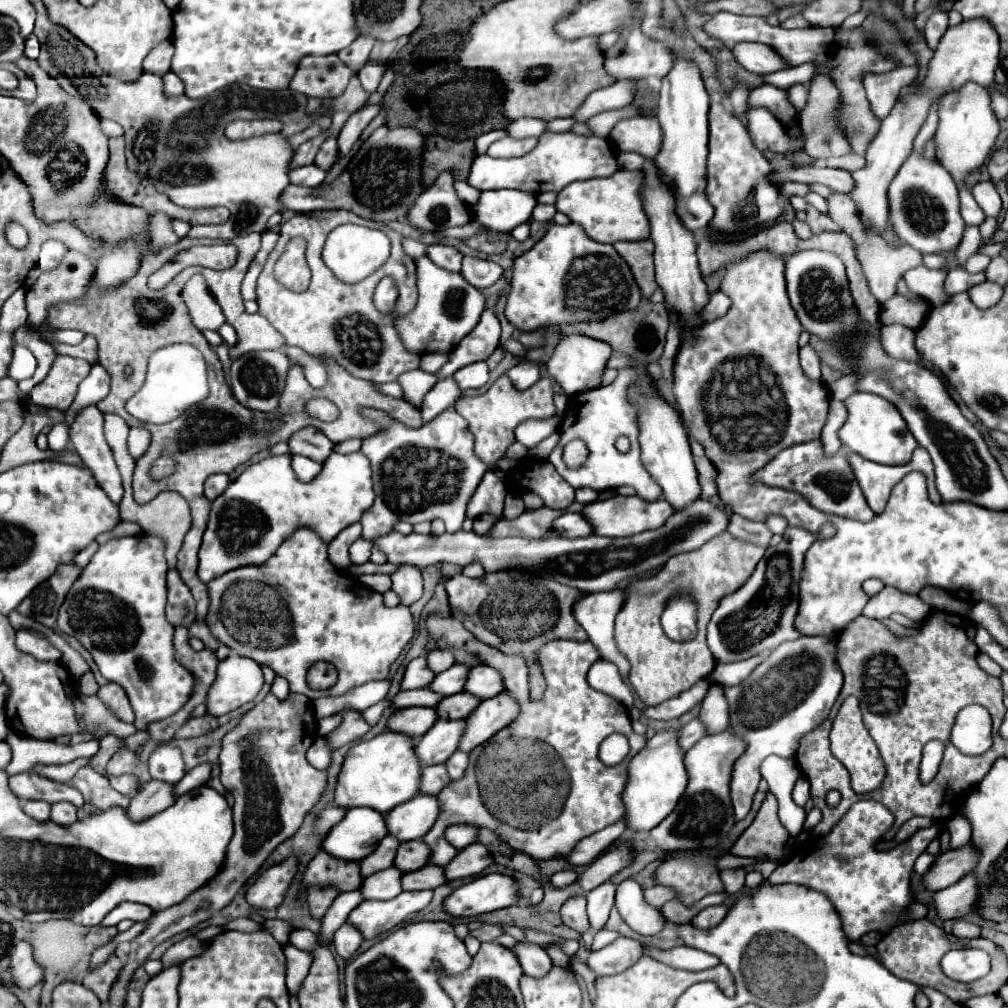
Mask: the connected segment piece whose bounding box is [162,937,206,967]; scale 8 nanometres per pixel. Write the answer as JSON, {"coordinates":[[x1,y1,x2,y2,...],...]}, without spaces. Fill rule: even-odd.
{"coordinates":[[186,937,184,941,172,945,166,951,166,955,162,957,162,963,164,963,164,967,170,967,170,965,174,965,178,961,182,963,182,961,186,961,190,957,198,957,204,951,206,951,206,943,202,939,198,939,198,937]]}

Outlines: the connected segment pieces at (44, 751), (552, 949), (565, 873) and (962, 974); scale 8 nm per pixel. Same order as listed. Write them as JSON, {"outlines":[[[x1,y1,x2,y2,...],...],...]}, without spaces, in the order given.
{"outlines":[[[8,733,6,743,12,747,12,763,6,767,8,775,16,775,22,771,32,771,36,765,64,765,70,763,78,757,92,757,98,751,98,739,80,743,80,745,62,745,56,741,40,741,40,739,32,739,28,735,20,735,20,733]],[[550,943,550,945,546,945,544,949,546,949,546,953,550,955,550,959,552,959,552,963,554,963,554,965,564,967,564,969,568,969,568,967,570,967,570,957,568,957,568,955,558,947,558,945]],[[562,869,562,871,554,873,550,881,552,881,554,887,566,887,566,885,570,885,570,883,576,881,576,873,572,869]],[[960,949,948,951,942,957,942,971,950,979,956,981,976,981,990,971,990,957,986,951,980,949]]]}

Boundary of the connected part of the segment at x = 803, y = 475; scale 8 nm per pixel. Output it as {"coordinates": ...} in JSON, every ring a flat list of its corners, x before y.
{"coordinates":[[820,439,798,443,780,451,764,469,756,473,756,479,772,487,798,491,816,509,822,509,826,513,836,513,836,515,850,517,856,521,870,521,874,517,874,511,868,507,866,497,860,491,860,485,852,473,852,467,848,465,848,455,844,451,838,451,836,455,828,457,822,449]]}

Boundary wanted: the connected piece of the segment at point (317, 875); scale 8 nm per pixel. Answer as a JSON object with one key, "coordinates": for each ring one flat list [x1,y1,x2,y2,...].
{"coordinates":[[318,851,302,875,302,885,306,889,312,885,334,885,340,893,358,889,360,881,360,863,342,861,340,857,332,857,324,851]]}

